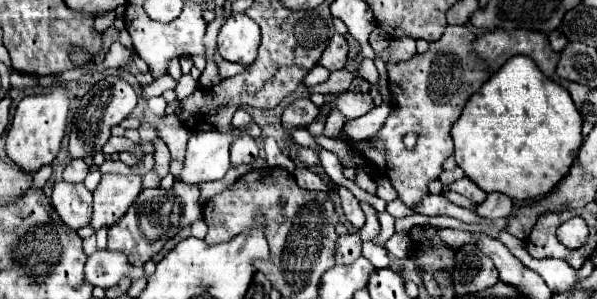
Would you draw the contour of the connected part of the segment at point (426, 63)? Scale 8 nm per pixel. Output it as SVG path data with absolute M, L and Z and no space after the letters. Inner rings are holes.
M447 26L445 34L437 42L431 42L425 54L415 54L413 58L397 64L385 62L393 100L393 110L385 124L375 136L357 142L351 140L345 130L335 136L335 140L349 142L353 150L361 152L367 162L385 174L397 190L399 200L409 208L415 208L429 194L429 182L437 180L443 172L443 162L453 154L451 126L461 116L469 96L475 94L489 78L489 70L471 50L473 40L475 34L467 26ZM403 132L419 134L413 150L403 146Z

